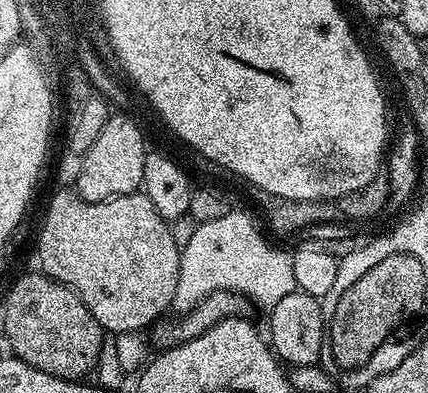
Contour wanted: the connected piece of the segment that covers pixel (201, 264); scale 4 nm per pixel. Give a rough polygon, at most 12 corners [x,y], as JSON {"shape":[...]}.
{"shape":[[237,208],[184,239],[172,309],[231,290],[271,308],[292,253]]}

